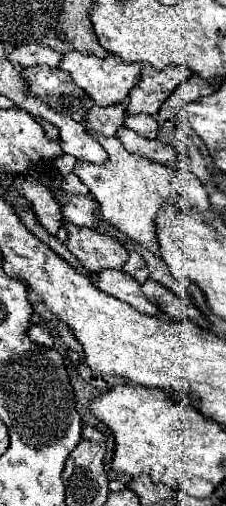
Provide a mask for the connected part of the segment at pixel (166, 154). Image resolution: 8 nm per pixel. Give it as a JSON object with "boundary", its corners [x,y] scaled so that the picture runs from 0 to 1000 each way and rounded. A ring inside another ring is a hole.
{"boundary":[[[553,247],[518,259],[518,271],[535,275],[544,291],[571,291],[580,302],[597,302],[597,306],[624,306],[642,314],[677,314],[677,318],[721,322],[721,326],[783,318],[783,302],[757,291],[739,291],[739,287],[721,287],[704,279],[668,279],[668,275],[615,271],[606,263],[588,263]]]}

